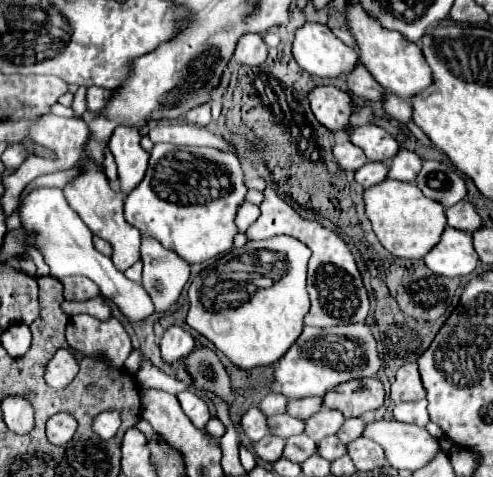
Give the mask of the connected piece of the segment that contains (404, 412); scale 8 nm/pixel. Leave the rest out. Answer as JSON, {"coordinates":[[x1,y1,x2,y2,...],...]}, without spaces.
{"coordinates":[[420,399,414,403,398,403,398,405,394,405,392,413,394,413,396,421,414,423,418,427,424,427,430,421,428,411,426,411,426,399]]}

